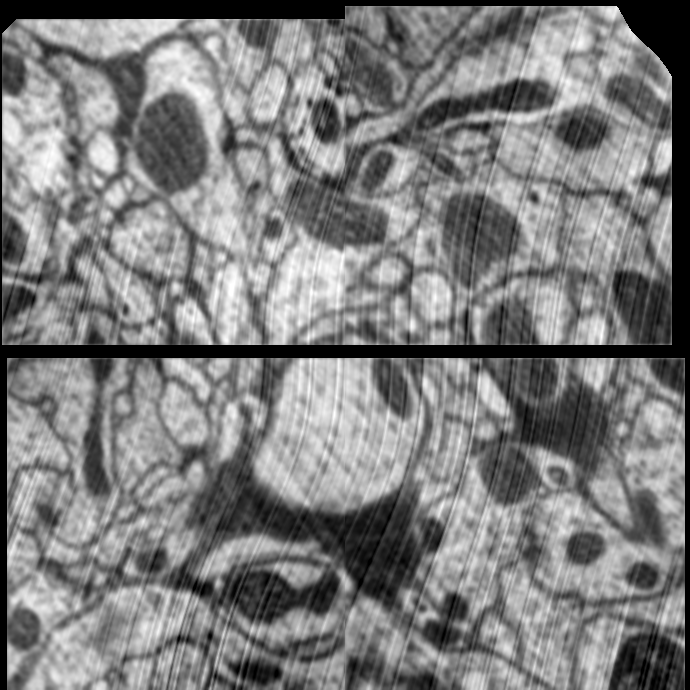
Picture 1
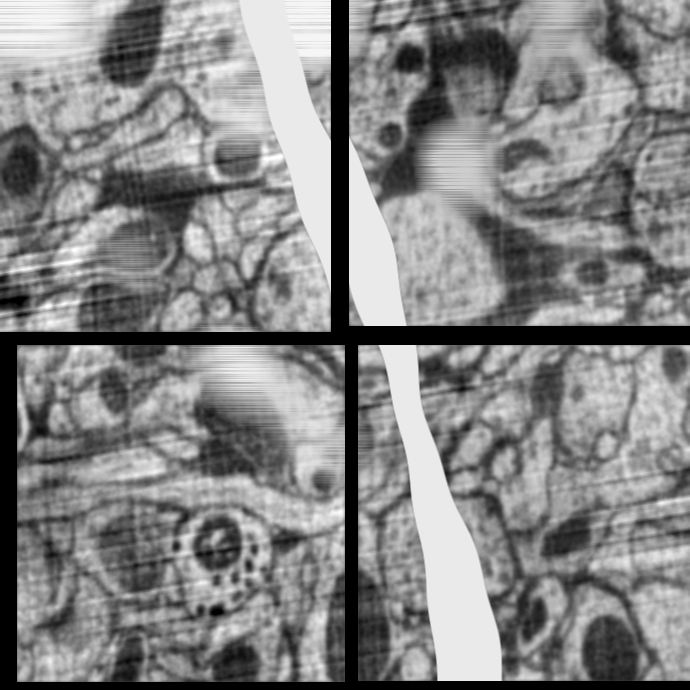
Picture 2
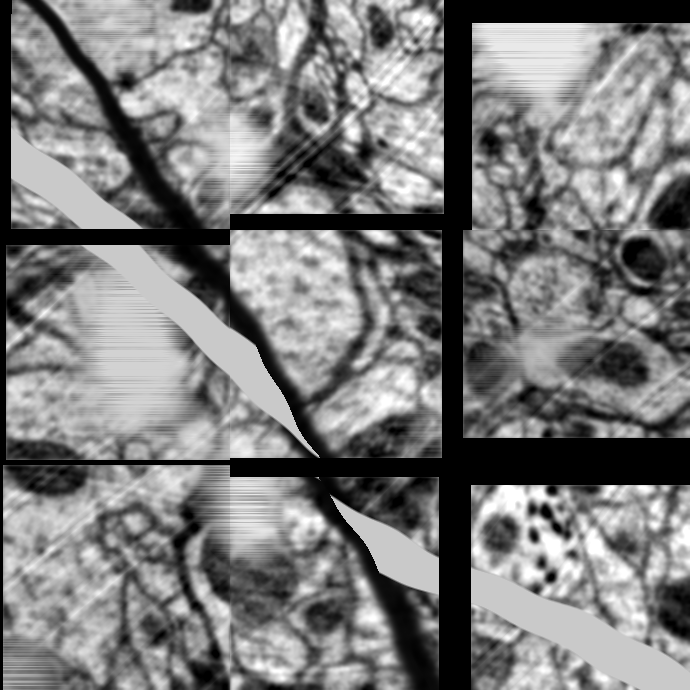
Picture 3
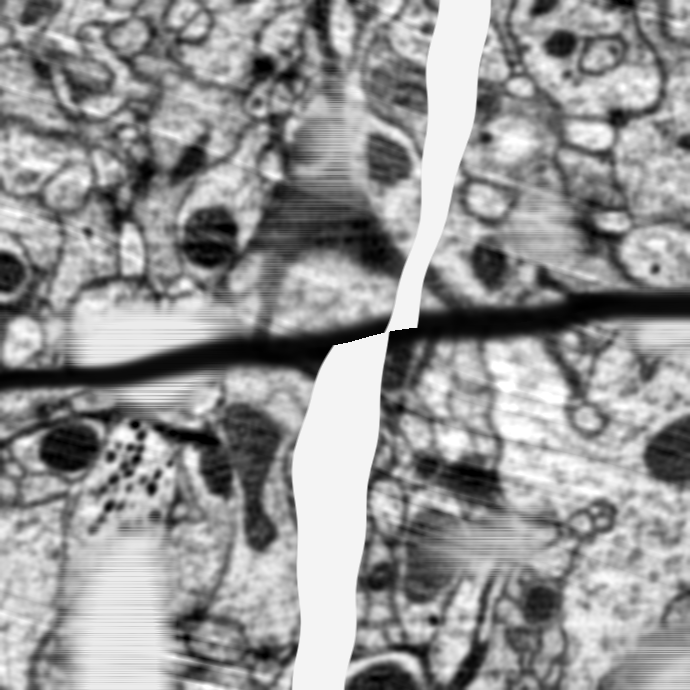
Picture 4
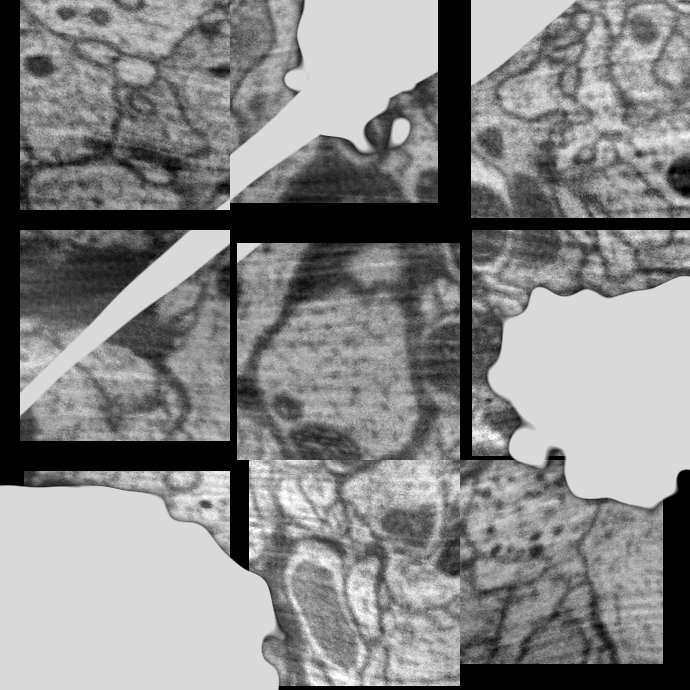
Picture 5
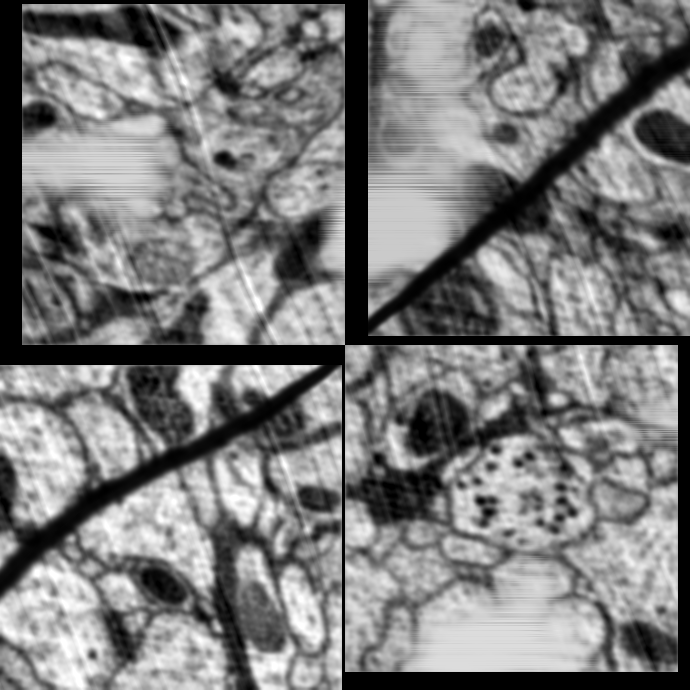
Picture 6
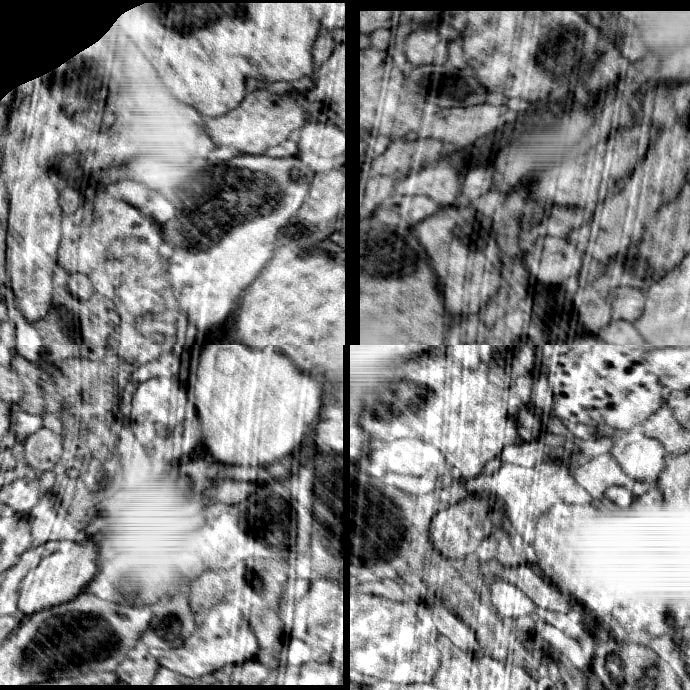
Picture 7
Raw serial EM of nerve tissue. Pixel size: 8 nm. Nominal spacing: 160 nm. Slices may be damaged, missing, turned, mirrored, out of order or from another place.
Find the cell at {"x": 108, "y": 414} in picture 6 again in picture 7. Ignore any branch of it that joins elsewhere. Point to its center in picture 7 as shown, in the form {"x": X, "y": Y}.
{"x": 266, "y": 121}

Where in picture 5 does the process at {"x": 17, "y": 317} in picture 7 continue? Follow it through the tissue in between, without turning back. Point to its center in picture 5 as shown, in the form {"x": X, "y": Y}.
{"x": 130, "y": 71}

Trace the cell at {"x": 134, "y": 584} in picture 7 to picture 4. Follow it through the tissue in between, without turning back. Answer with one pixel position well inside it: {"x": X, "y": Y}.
{"x": 282, "y": 32}

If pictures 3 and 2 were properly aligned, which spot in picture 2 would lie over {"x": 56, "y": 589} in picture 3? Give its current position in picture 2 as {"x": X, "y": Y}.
{"x": 14, "y": 105}

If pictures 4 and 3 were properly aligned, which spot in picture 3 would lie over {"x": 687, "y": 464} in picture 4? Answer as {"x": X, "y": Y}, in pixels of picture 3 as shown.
{"x": 39, "y": 483}

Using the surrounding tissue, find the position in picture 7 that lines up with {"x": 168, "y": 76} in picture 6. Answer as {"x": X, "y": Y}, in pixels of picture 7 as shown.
{"x": 0, "y": 381}

